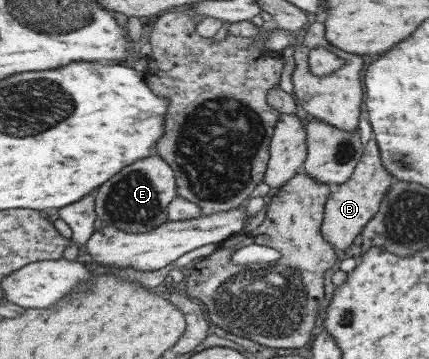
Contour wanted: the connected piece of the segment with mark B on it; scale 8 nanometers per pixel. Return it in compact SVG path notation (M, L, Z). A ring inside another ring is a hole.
M371 137L363 145L363 153L354 167L351 177L340 186L330 189L325 204L325 221L321 224L321 237L336 249L347 250L352 246L356 235L370 221L389 190L392 177L382 167L375 138Z

